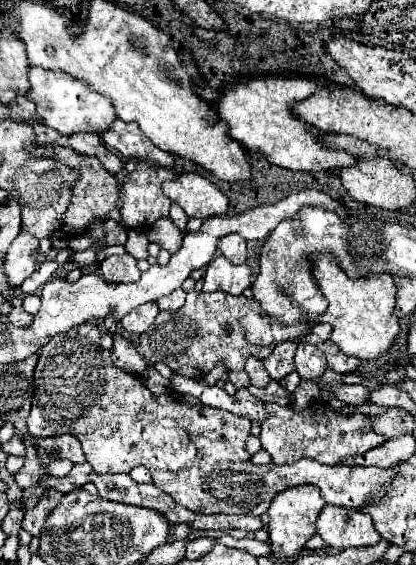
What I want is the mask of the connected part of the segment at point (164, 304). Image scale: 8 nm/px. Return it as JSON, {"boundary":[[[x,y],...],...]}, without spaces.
{"boundary":[[[176,289],[174,293],[166,295],[166,297],[160,297],[156,303],[160,309],[164,311],[174,311],[174,309],[180,309],[182,307],[182,301],[186,299],[186,293],[182,289]]]}

